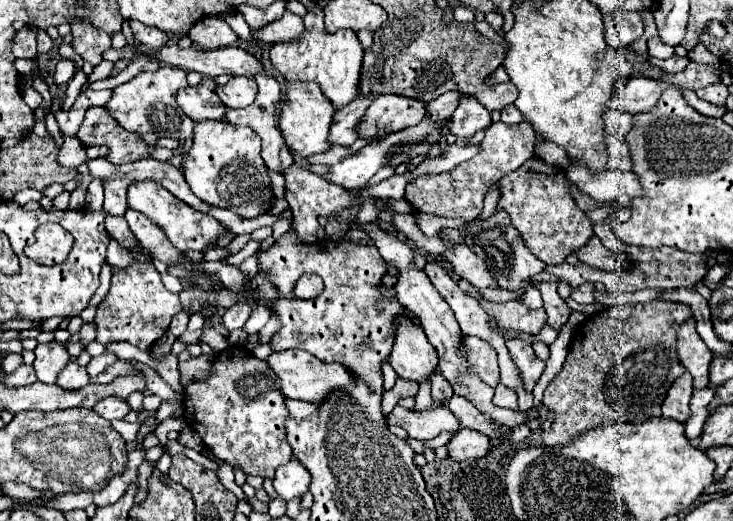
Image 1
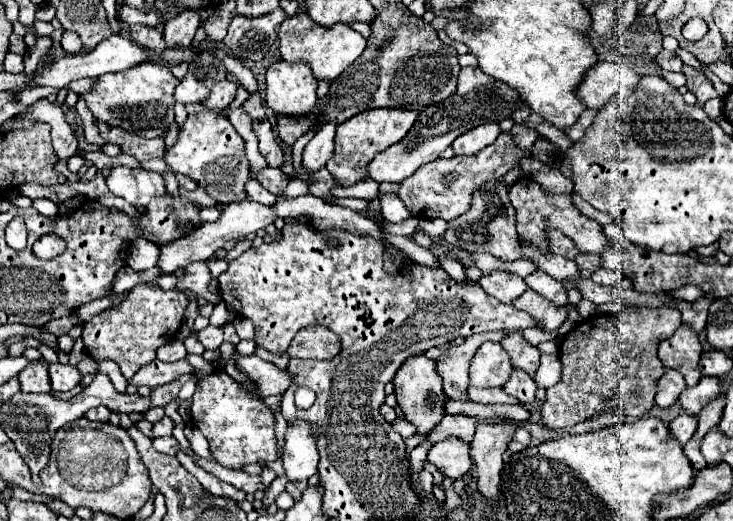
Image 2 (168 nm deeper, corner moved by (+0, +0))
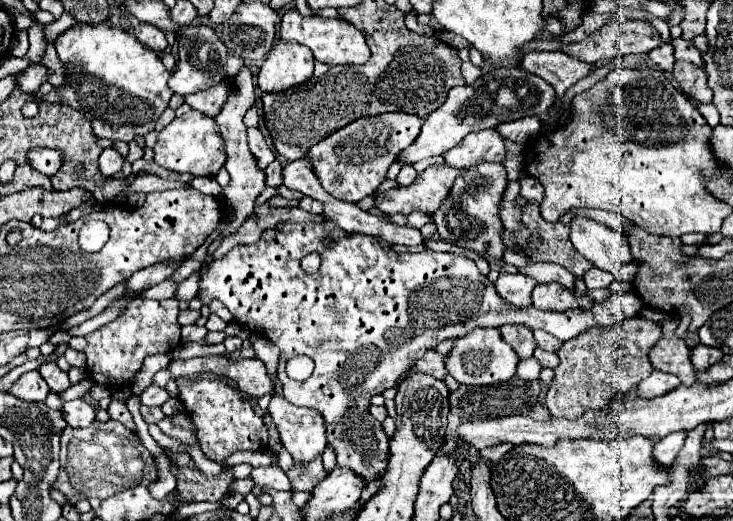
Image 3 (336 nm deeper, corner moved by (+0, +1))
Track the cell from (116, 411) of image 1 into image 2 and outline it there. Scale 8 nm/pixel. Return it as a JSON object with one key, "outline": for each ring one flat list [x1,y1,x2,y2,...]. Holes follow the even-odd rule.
{"outline":[[96,406,96,408,92,408,92,410,86,412,86,418,88,418,88,420,96,420,96,422,108,422,110,414,112,414,112,412,110,412,106,406]]}

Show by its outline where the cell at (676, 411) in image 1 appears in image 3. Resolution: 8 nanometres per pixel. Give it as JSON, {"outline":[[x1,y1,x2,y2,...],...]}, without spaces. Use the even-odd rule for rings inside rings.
{"outline":[[652,371,652,375,644,381,638,383,638,397,644,397,644,399,652,399,652,397,658,397,658,395,666,395,668,391,676,389,680,385,680,379,676,379,674,375,668,375,668,373,662,373,662,371]]}

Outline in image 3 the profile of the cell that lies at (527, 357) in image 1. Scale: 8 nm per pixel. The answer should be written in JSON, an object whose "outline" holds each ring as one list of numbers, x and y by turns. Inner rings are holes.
{"outline":[[504,325,504,327,500,327,500,333,514,347,514,351,518,353,520,359,532,357,536,343,534,343,532,331,526,325]]}

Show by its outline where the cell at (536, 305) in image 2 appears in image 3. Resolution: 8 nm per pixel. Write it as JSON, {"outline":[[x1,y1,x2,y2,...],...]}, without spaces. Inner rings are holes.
{"outline":[[544,283,536,285,532,293,532,305,538,309,548,311,568,311,574,307,592,307,592,301,588,301,588,295,574,297,572,289,562,287,560,283]]}

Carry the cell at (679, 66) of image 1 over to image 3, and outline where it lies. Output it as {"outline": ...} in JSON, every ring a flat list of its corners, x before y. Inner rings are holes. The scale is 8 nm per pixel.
{"outline":[[664,43,664,45,660,45,660,47,652,49,652,51,648,51,648,57,650,57,660,69,664,69,664,71,672,71,672,67,674,67,672,45,668,45,668,43]]}

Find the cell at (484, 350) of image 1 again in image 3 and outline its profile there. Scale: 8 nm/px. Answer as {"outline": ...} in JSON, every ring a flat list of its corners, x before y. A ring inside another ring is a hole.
{"outline":[[474,329,468,335,454,339,452,351,444,357,448,375,462,385,494,385,508,381,514,377,518,361,516,351,502,339,498,329]]}

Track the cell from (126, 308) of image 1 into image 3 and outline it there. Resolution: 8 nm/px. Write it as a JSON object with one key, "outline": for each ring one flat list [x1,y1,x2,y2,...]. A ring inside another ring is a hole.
{"outline":[[136,297,130,301,126,311,112,323,102,325,100,329,86,335,88,345,84,347,88,359,88,375,94,383,114,387,132,383,134,375,140,371,146,357,156,353,170,353,180,343,180,325,178,325,178,301,152,301]]}

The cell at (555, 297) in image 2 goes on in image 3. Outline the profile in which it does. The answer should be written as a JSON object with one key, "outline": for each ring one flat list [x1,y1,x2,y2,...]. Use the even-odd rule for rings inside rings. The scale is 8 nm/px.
{"outline":[[528,263,524,267,518,269,524,275,534,277,538,283,560,283,564,287,574,287,574,275,570,271,566,271,564,267,560,267,558,263]]}

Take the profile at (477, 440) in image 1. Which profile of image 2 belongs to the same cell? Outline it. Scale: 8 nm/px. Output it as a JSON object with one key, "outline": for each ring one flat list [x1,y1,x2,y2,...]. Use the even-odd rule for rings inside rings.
{"outline":[[450,436,442,442,436,442,430,452,428,460,444,474,450,476,452,480,464,476,472,468,472,446,466,444,464,440]]}

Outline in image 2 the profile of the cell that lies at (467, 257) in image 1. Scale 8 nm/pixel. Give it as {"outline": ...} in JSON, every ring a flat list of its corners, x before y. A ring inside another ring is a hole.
{"outline":[[490,272,490,274,484,274,476,284,480,288,484,288,486,294,494,296,496,300,500,300,504,304,512,304,512,300,518,298,528,288,526,282,520,276,510,274,510,272]]}

